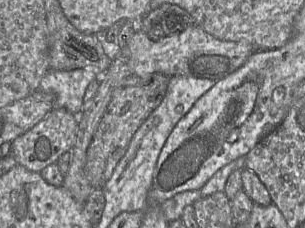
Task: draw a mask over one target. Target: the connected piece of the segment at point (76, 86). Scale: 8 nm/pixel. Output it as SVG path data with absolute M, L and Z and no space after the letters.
M94 68L71 71L48 69L40 82L42 92L55 97L55 108L64 108L79 117L84 109L84 95L88 85L100 75Z

